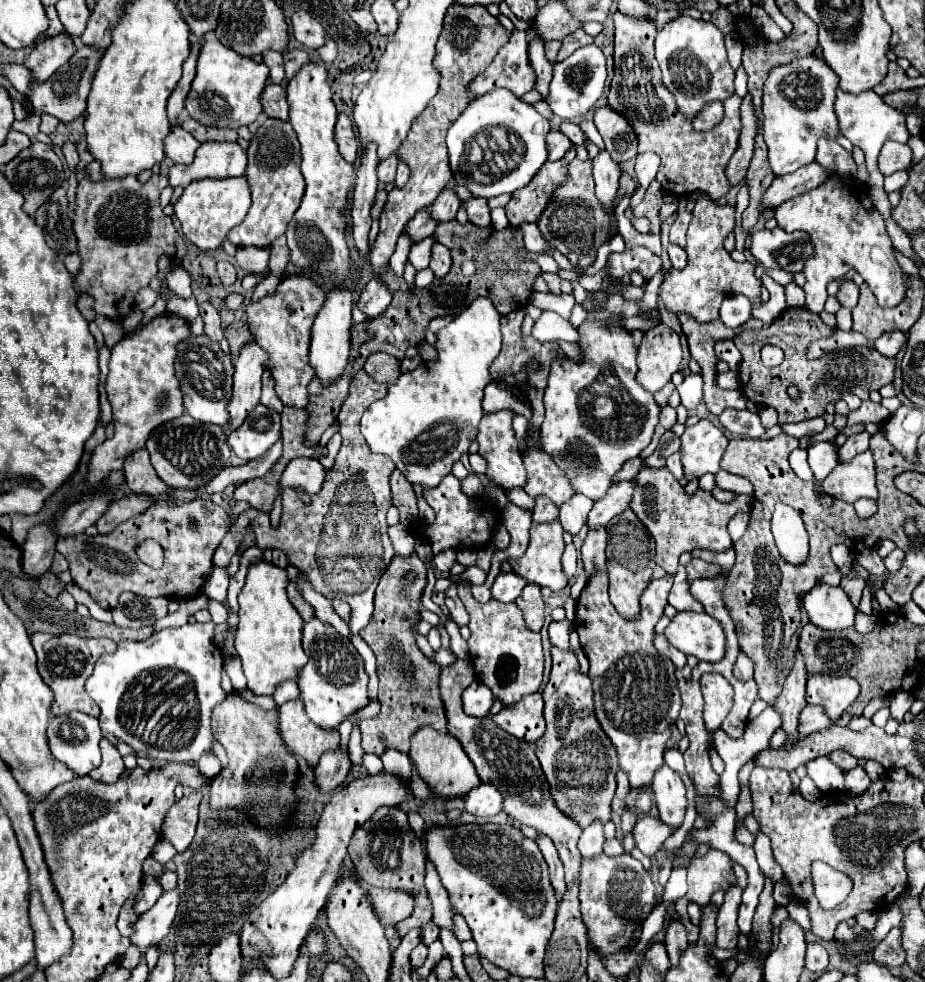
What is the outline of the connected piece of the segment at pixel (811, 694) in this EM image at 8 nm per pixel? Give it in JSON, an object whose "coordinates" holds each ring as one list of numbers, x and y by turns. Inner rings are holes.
{"coordinates":[[810,673,806,687,806,701,822,705,830,719,840,719,848,707,848,699,856,699,860,685,848,675,830,676,824,673]]}

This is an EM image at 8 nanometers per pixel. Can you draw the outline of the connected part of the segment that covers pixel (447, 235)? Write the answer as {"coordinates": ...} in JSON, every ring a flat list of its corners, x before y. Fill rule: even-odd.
{"coordinates":[[456,219,452,221,444,221,440,223,438,231,434,233,436,239,440,243,444,243,450,253,452,253,452,269,446,277,442,279,434,279,426,289,414,289,412,293,410,291,404,291,404,293,394,293,394,299,392,303,388,305,388,309,376,317,376,319,370,319,370,321,364,321,364,323,358,323,352,327,352,339,350,339,350,357,348,357,348,365,344,369,344,373,330,385,330,387,324,387,320,383,318,377,314,377,308,385,308,393,310,393,310,405,306,407,308,413,312,415,312,427,308,427,308,443,318,443,320,441,320,435,332,425,334,417,338,415,340,411,340,405,344,403,346,395,348,395,348,385,352,381,352,377,364,367,364,359,372,353,378,353,378,351,384,351,384,353,390,353,394,355,396,359,404,359,406,355,406,349,410,345,418,345,422,339,424,339,424,329,428,327,428,323,436,317,448,317,448,315,458,315,460,311,464,311,476,297,488,297,492,299,496,311,500,311,500,315,508,315,512,313,514,309,520,309,528,303,530,295,532,295,532,283,536,279,536,275,540,273,538,265,536,263,530,263,530,265,522,265,518,269,514,269,514,249,522,249,524,247,524,235,520,233,520,229,508,225,506,229,498,231,494,229,492,225,488,227,480,227,480,225,474,225,474,223,458,223]]}

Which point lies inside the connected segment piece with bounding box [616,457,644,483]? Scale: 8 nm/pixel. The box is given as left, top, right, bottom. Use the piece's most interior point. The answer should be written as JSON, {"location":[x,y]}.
{"location":[633,465]}

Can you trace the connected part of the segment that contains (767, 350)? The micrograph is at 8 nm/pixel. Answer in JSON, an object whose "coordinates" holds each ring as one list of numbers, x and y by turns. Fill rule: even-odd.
{"coordinates":[[767,344,761,349,761,360,766,367,776,367,784,360,784,353,781,348]]}

